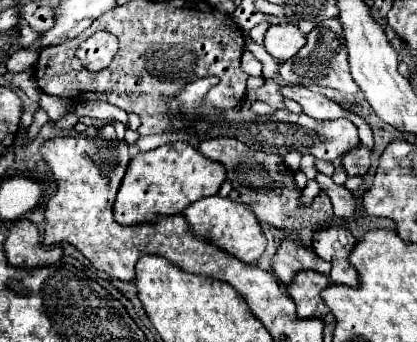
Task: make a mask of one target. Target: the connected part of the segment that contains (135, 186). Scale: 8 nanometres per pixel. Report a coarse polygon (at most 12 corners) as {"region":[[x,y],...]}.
{"region":[[186,141],[140,151],[114,203],[122,225],[216,195],[226,169]]}

